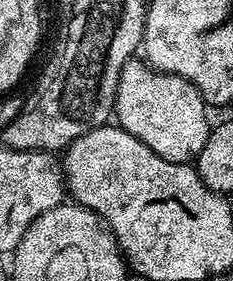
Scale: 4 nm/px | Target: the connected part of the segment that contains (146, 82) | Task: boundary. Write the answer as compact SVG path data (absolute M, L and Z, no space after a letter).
M142 60L124 64L114 97L113 117L117 125L152 148L156 156L169 162L193 163L212 129L206 113L208 107L200 91L179 74L165 74Z

